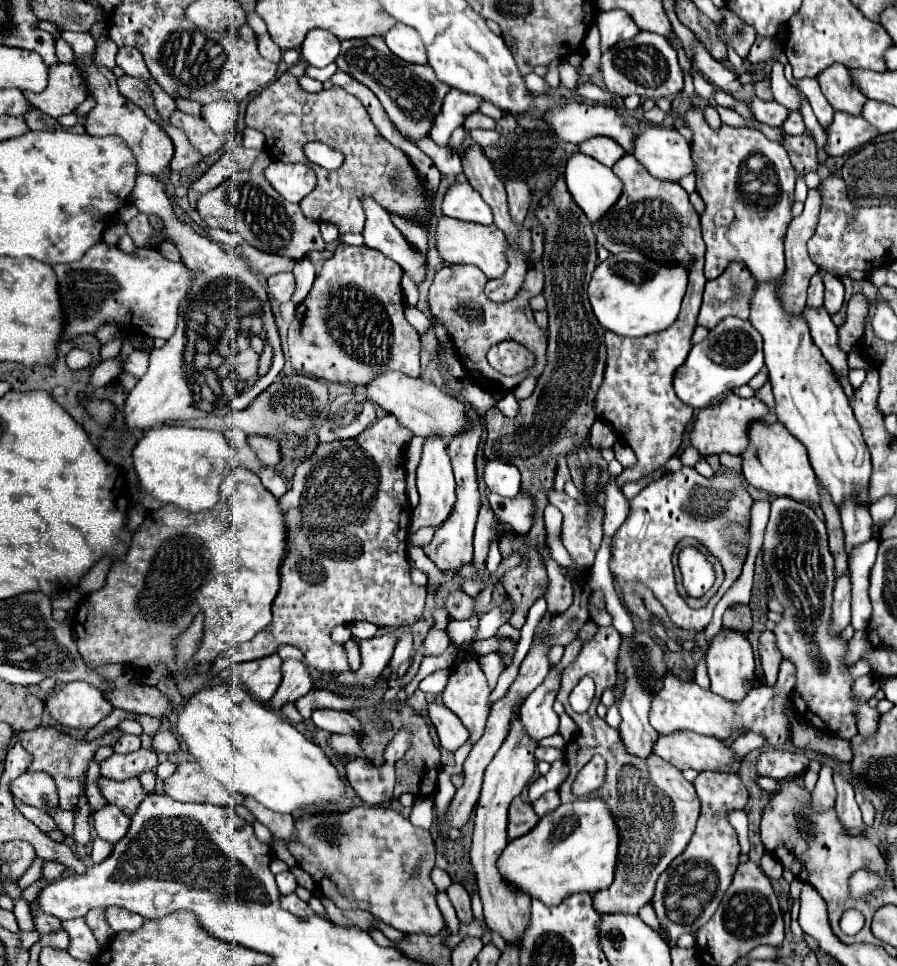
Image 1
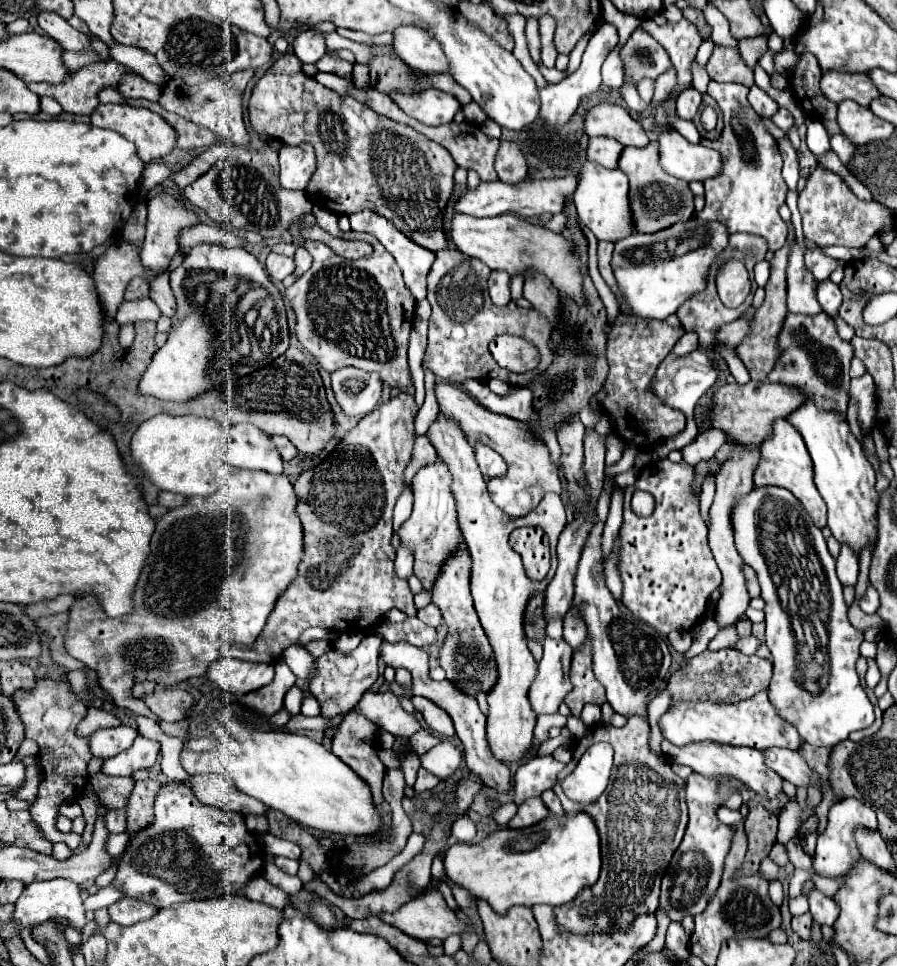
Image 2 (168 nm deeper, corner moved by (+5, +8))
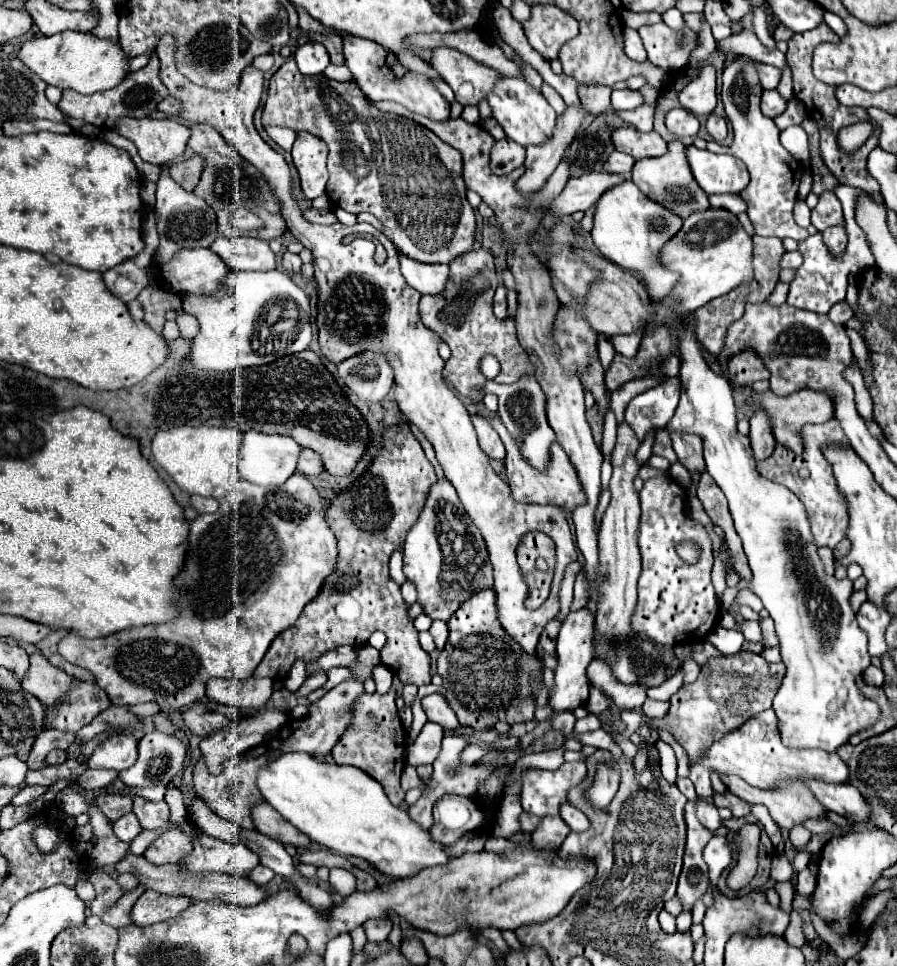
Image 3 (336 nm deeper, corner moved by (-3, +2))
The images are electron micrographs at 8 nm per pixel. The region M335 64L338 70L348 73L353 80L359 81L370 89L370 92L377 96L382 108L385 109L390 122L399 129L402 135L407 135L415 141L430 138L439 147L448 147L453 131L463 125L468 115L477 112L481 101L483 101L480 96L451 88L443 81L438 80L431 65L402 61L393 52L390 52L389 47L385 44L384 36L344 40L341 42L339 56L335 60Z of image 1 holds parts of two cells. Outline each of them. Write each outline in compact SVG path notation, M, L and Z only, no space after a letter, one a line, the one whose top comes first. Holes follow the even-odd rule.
M384 36L344 40L341 42L335 64L338 70L348 73L353 80L365 85L377 96L390 122L402 135L407 135L415 141L430 138L433 120L441 111L443 100L451 89L449 85L437 79L431 65L402 61L390 52Z
M451 88L443 100L441 111L433 120L430 139L439 147L448 147L453 131L463 125L468 115L478 111L481 101L480 96Z

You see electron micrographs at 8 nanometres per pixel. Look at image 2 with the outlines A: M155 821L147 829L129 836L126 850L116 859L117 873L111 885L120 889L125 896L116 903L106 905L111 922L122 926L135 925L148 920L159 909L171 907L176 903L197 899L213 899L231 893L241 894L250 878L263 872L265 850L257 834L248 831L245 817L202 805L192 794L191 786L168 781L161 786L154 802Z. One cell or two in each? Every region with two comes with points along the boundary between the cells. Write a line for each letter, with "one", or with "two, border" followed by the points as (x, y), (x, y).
A: two, border (125, 896), (137, 897), (159, 908)

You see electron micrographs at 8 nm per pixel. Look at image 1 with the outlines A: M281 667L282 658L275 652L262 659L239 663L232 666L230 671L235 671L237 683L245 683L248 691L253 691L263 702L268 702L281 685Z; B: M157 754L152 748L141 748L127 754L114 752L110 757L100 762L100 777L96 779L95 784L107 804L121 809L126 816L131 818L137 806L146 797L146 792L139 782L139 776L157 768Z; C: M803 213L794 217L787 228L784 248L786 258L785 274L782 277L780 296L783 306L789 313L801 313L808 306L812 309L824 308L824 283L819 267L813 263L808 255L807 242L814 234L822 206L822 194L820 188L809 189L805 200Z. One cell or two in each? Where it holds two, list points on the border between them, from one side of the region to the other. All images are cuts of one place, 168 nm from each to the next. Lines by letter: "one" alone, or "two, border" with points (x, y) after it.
A: one
B: two, border (100, 776), (106, 776), (114, 780), (122, 780), (132, 776), (138, 778)
C: two, border (820, 272), (815, 272), (809, 278), (805, 299), (806, 305)

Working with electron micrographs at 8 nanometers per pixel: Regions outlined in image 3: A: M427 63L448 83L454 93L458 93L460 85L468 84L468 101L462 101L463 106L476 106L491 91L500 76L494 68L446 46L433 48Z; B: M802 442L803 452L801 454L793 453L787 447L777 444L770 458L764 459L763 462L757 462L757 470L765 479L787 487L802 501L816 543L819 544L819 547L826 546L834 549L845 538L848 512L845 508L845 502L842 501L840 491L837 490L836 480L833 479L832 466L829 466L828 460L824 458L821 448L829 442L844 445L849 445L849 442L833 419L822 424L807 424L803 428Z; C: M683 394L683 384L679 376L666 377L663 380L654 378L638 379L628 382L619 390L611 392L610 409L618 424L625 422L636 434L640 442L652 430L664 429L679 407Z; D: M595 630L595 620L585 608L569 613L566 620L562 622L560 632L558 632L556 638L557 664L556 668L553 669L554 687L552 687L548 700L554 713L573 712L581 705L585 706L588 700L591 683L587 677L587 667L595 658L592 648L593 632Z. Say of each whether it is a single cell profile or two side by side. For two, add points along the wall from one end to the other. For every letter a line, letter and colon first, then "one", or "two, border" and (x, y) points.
A: one
B: one
C: two, border (661, 382), (640, 392), (625, 407), (625, 421)
D: one

